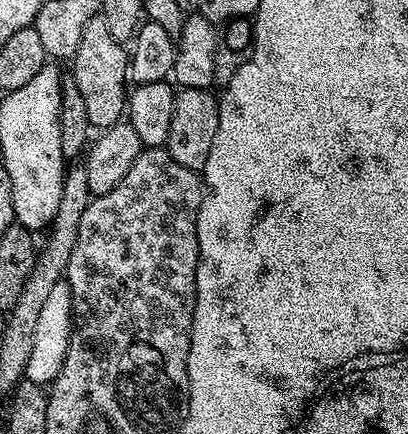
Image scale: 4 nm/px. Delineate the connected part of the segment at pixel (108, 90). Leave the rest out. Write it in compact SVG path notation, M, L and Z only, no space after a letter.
M88 17L88 28L84 28L84 36L80 36L80 48L76 48L72 65L74 65L72 76L76 80L76 88L80 88L80 96L88 111L91 127L105 128L123 121L128 97L128 50L108 32L108 24L102 17Z

